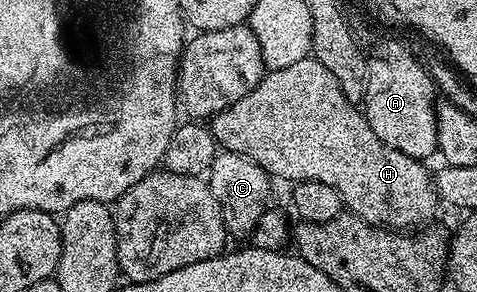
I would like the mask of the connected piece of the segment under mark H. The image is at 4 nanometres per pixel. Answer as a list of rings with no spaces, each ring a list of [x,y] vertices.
[[[311,55],[299,59],[299,63],[295,63],[291,67],[268,70],[263,80],[251,92],[243,95],[243,99],[239,99],[234,105],[227,107],[222,113],[217,113],[211,118],[211,128],[213,130],[213,138],[224,152],[238,153],[255,163],[259,163],[259,167],[263,167],[263,171],[273,179],[282,177],[283,180],[289,181],[288,183],[299,181],[327,183],[327,187],[335,187],[335,191],[339,191],[342,206],[352,216],[361,217],[372,225],[380,225],[383,229],[394,231],[413,231],[418,227],[428,226],[432,222],[429,220],[437,213],[439,198],[437,190],[433,187],[433,177],[431,173],[425,170],[425,167],[427,167],[426,162],[417,161],[411,155],[403,155],[403,151],[395,151],[395,147],[387,147],[387,143],[383,143],[383,139],[379,139],[379,135],[375,135],[375,131],[371,131],[371,123],[367,123],[364,112],[358,106],[352,105],[347,99],[347,95],[343,95],[343,87],[339,87],[338,81],[335,80],[335,75],[331,75],[331,71],[327,71],[327,67],[323,67],[323,63],[319,63]]]

